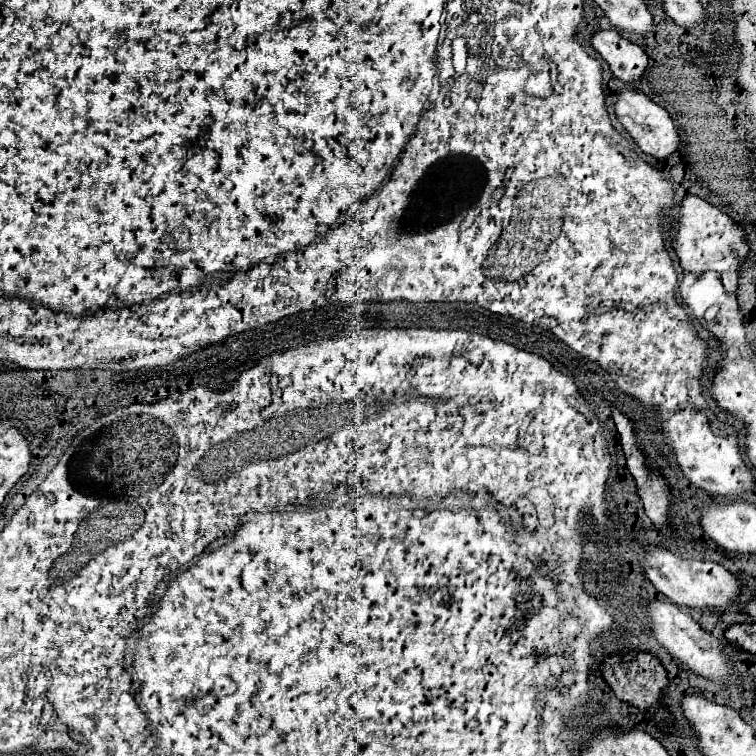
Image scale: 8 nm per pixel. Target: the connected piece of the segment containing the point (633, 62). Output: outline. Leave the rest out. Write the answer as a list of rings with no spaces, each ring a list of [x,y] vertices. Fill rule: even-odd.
[[[597,30],[591,36],[591,46],[609,64],[613,76],[621,82],[639,82],[647,70],[647,54],[639,46],[621,38],[617,30]]]

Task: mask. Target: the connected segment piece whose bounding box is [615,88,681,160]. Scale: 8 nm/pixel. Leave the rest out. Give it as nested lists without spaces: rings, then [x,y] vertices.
[[[625,88],[619,92],[617,96],[617,102],[615,102],[615,116],[617,120],[623,124],[623,128],[629,132],[629,136],[635,140],[635,144],[649,156],[653,158],[667,158],[669,154],[673,154],[677,150],[677,146],[681,144],[679,140],[679,134],[673,126],[673,120],[671,116],[661,108],[657,106],[655,102],[651,102],[643,92],[639,90],[633,90],[633,88]]]

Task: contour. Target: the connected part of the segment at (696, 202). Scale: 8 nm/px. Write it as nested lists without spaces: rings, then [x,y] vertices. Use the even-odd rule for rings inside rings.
[[[685,196],[675,220],[677,222],[671,234],[671,246],[681,260],[681,268],[693,274],[715,270],[717,274],[721,274],[723,288],[731,294],[737,292],[737,278],[739,278],[739,264],[741,264],[739,258],[745,258],[749,254],[749,246],[745,242],[745,234],[741,226],[699,196]]]

